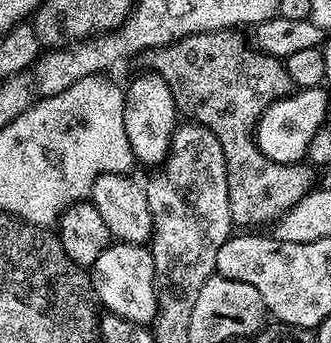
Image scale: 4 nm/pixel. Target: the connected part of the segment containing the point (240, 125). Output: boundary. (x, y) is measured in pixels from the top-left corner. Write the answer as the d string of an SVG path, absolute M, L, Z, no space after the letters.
M220 28L217 32L196 32L184 36L173 44L162 48L146 51L143 60L146 60L148 71L158 72L167 82L171 90L171 98L175 98L177 111L186 121L202 124L215 134L223 152L227 168L227 190L229 191L229 210L234 225L245 230L257 230L260 224L272 226L277 219L291 206L295 206L307 193L314 191L314 169L308 163L280 164L267 158L257 145L257 123L261 115L270 108L276 100L283 99L294 91L295 85L284 63L278 57L268 56L260 50L251 49L245 45L245 40L240 36L240 31Z

